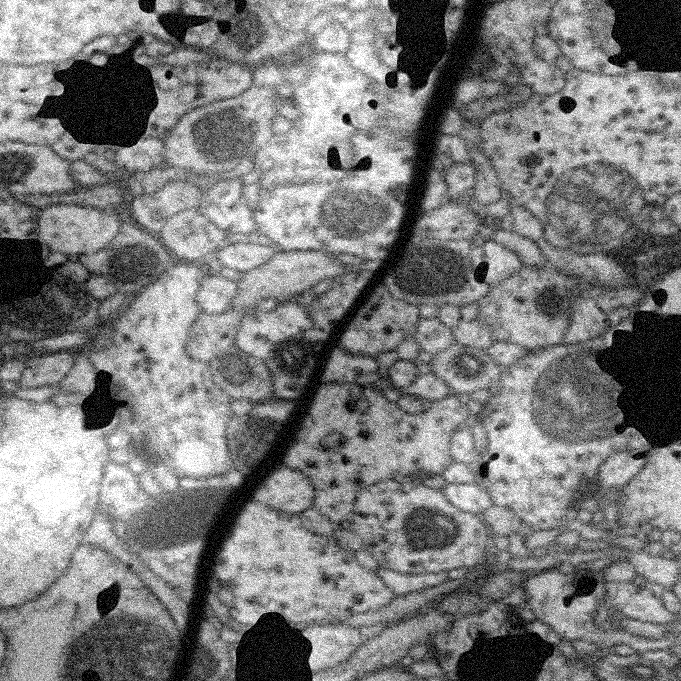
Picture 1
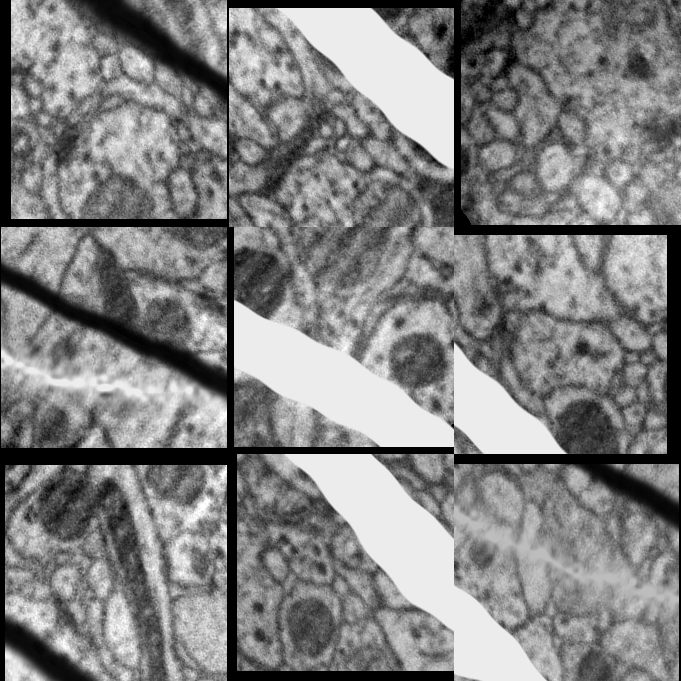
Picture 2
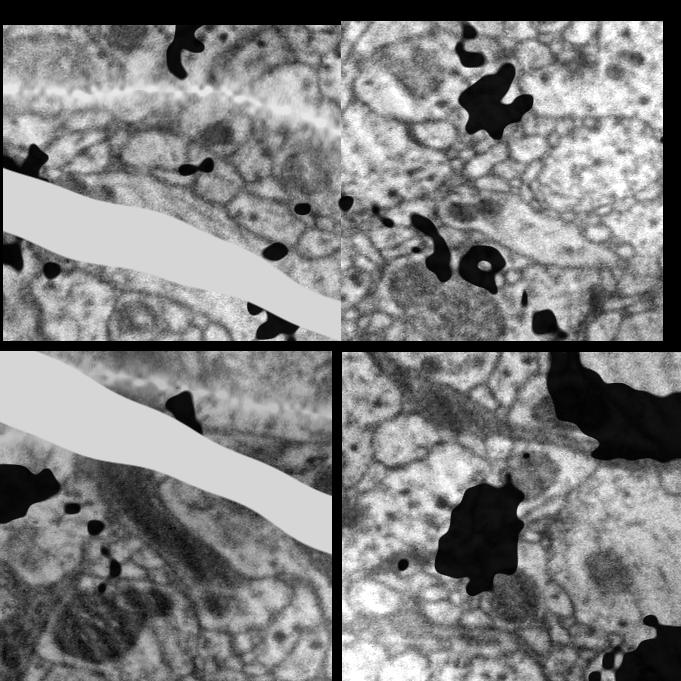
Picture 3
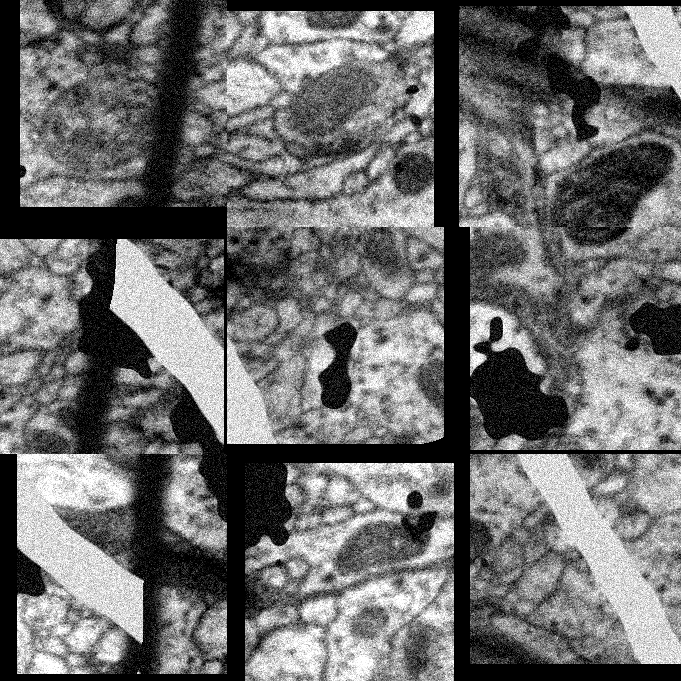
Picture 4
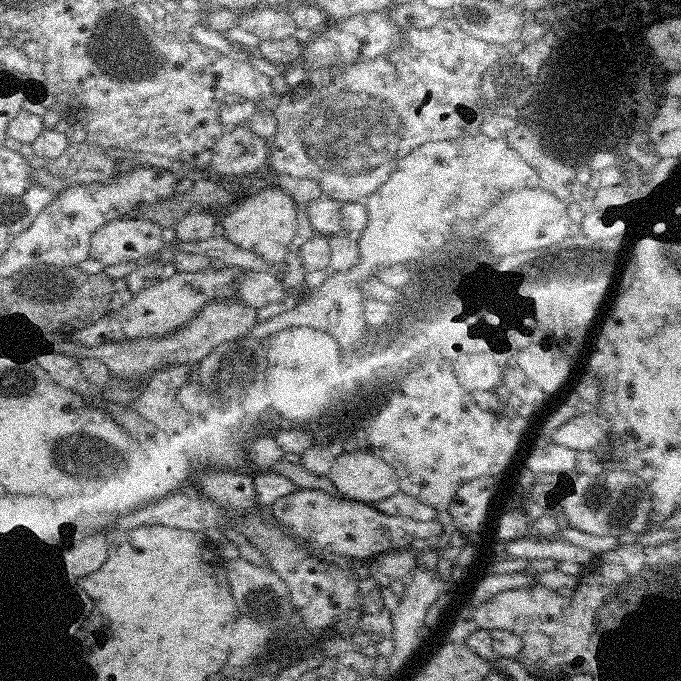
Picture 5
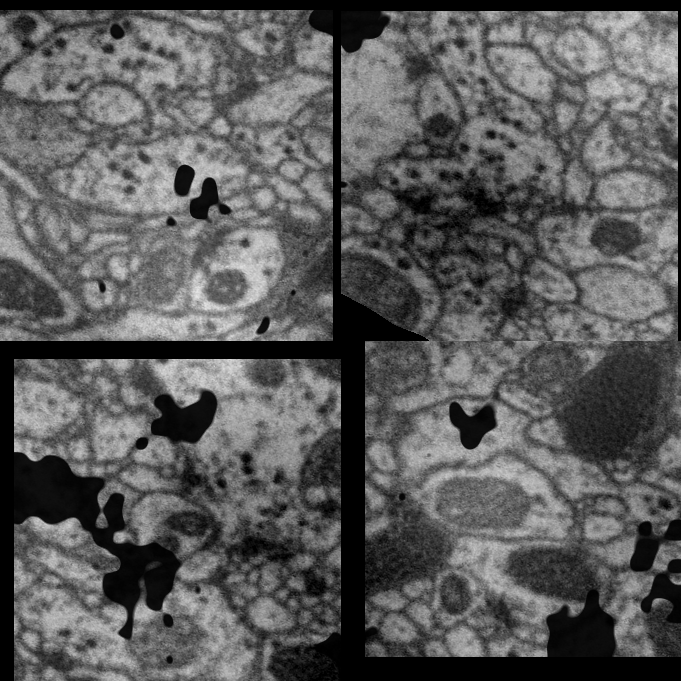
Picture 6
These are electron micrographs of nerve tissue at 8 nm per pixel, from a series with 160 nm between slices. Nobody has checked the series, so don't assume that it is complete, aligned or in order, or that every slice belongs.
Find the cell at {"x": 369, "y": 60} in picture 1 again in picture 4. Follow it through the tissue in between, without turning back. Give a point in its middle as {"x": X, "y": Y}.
{"x": 668, "y": 480}

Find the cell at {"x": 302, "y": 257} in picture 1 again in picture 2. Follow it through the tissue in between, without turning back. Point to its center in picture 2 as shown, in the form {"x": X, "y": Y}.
{"x": 464, "y": 265}

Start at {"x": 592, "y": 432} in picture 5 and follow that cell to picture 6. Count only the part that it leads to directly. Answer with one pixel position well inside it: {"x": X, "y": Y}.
{"x": 159, "y": 452}

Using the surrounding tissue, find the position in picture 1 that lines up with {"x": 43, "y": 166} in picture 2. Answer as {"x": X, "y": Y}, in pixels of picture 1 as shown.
{"x": 479, "y": 370}

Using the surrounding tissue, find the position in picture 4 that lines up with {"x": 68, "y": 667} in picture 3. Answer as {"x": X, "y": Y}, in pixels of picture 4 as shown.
{"x": 587, "y": 267}

